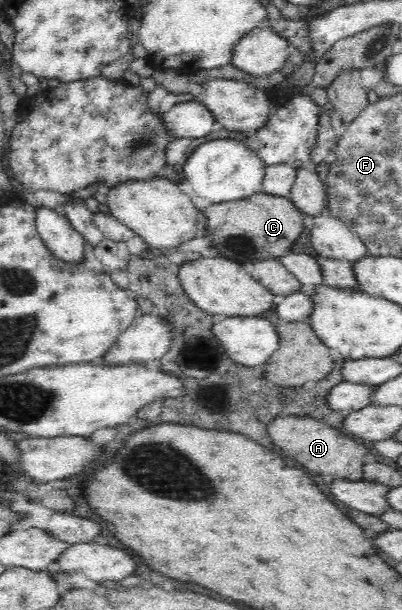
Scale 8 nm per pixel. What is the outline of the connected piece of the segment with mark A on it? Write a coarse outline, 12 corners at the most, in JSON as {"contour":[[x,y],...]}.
{"contour":[[314,417],[268,424],[312,472],[360,481],[372,449]]}

